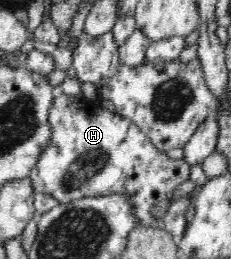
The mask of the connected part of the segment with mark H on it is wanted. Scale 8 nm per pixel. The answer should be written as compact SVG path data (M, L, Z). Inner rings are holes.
M58 93L56 94L52 106L49 108L48 113L48 122L50 123L50 142L45 146L45 149L42 149L41 157L38 158L37 165L33 166L33 169L30 173L30 184L33 186L34 193L42 193L49 196L53 196L59 203L69 203L75 200L81 200L85 197L105 197L105 196L113 196L119 195L122 196L123 199L126 200L127 204L130 204L130 207L133 210L134 216L138 220L138 225L141 226L149 226L150 228L163 228L168 231L174 239L179 242L182 239L182 235L184 234L185 227L185 215L187 215L187 209L189 209L189 205L191 205L191 193L185 194L182 198L178 200L173 200L172 195L177 191L177 187L181 185L184 181L189 179L189 165L184 159L170 159L166 152L160 152L154 145L151 143L149 136L145 134L145 132L141 131L137 127L135 122L129 120L129 118L123 117L117 113L111 113L103 109L101 104L97 103L96 100L92 101L85 96L83 93L79 93L77 95L65 95ZM157 200L167 200L169 202L169 211L167 211L167 215L165 215L161 219L155 219L151 215L151 208L153 204Z

